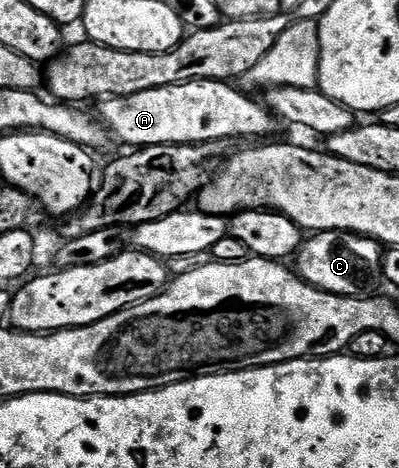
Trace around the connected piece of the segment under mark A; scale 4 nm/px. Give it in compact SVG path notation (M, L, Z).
M196 80L195 82L187 82L179 86L159 86L159 90L143 90L143 94L131 94L130 96L111 96L100 101L101 113L99 119L114 137L117 136L125 144L130 144L130 149L136 150L146 148L147 146L159 146L160 144L212 144L214 142L222 142L221 140L233 140L236 136L261 136L257 138L273 138L277 132L279 119L276 113L270 111L264 103L252 100L249 96L244 96L232 83L223 80Z

